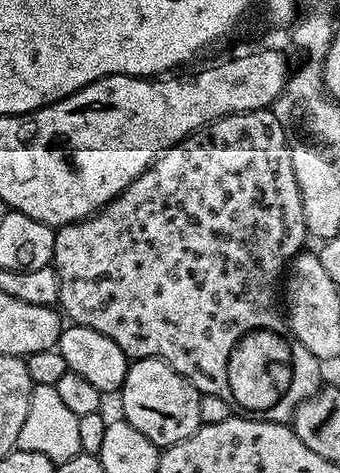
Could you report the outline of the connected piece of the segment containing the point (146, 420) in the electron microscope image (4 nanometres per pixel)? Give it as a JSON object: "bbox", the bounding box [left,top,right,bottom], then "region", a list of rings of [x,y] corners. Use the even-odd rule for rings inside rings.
{"bbox":[119,360,202,450],"region":[[[135,360],[127,370],[127,378],[123,382],[119,399],[121,399],[120,415],[139,434],[151,438],[151,442],[164,450],[175,442],[183,442],[202,423],[199,418],[199,402],[202,393],[193,387],[193,383],[185,380],[167,362],[162,360]]]}

